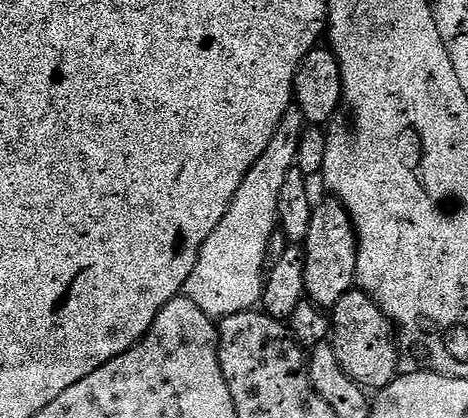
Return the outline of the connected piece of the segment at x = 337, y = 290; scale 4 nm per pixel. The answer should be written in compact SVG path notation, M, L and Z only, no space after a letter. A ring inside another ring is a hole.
M327 199L315 206L310 219L310 235L302 242L306 267L307 300L330 311L356 285L356 229L344 206L335 199Z

